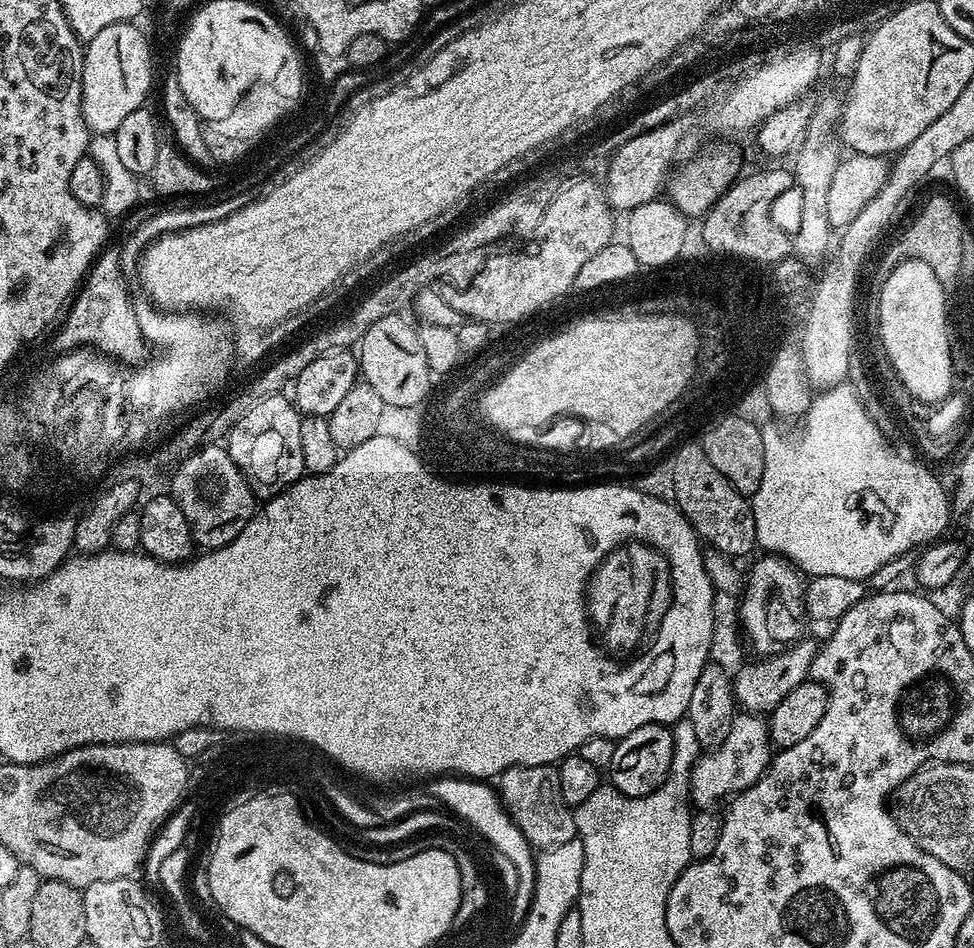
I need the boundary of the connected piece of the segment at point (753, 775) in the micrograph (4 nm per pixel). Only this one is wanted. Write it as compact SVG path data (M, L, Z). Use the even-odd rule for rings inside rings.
M736 714L730 734L718 747L705 751L692 767L692 804L708 810L719 800L727 801L733 794L747 790L768 771L774 745L768 734L768 721L760 714Z

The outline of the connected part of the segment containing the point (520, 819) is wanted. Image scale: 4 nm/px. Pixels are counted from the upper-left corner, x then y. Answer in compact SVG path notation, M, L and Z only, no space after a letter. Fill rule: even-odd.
M543 764L508 768L498 777L498 795L510 819L517 824L518 830L522 830L526 842L533 849L562 846L562 842L577 839L573 809L562 798L559 767Z

